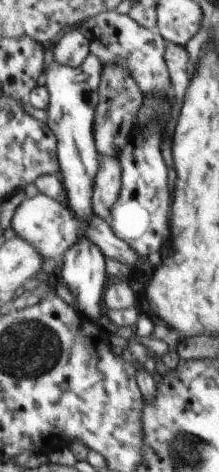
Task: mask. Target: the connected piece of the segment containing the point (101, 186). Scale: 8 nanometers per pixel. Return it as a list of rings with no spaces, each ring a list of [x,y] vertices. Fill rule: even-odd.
[[[101,156],[101,173],[97,177],[96,209],[105,221],[113,219],[113,207],[121,199],[123,191],[122,160]]]

